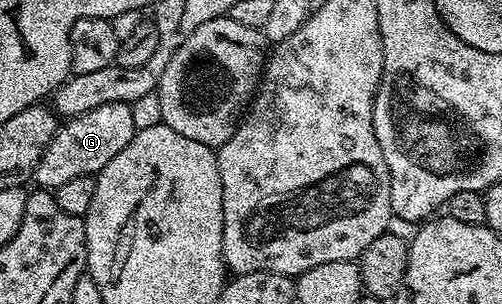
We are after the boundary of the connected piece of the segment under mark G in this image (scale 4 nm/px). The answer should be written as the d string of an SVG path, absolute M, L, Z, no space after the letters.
M104 102L104 106L96 106L96 110L69 117L59 127L52 142L48 142L48 150L44 150L34 171L33 183L42 190L57 190L64 186L64 182L72 182L72 178L97 177L98 172L104 170L128 142L132 142L135 131L132 110L124 102Z

